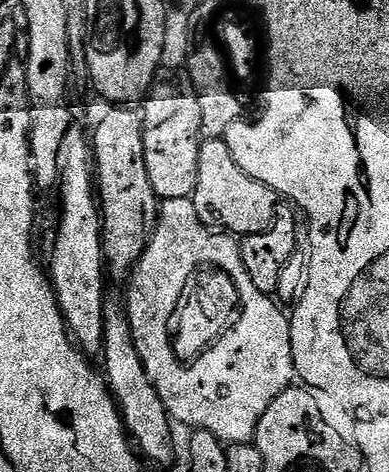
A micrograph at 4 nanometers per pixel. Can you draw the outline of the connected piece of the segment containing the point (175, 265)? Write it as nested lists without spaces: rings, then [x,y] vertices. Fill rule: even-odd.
[[[191,197],[185,199],[169,199],[163,201],[159,206],[159,225],[155,228],[155,234],[151,237],[150,243],[147,245],[146,251],[141,255],[141,259],[131,270],[129,274],[129,282],[131,286],[125,292],[126,312],[129,321],[131,322],[132,339],[134,339],[137,351],[141,355],[141,359],[145,363],[145,371],[149,375],[149,379],[153,383],[153,387],[157,387],[157,395],[161,395],[161,403],[165,403],[167,408],[167,416],[171,418],[172,422],[183,425],[191,425],[192,430],[209,429],[212,433],[216,433],[219,440],[224,443],[232,445],[245,444],[247,442],[254,442],[255,432],[261,423],[261,419],[265,415],[265,411],[269,411],[269,405],[273,403],[273,399],[277,399],[277,395],[281,395],[286,389],[292,388],[293,382],[296,380],[297,374],[295,371],[295,360],[293,359],[293,347],[291,346],[291,323],[288,314],[282,313],[274,305],[272,298],[268,294],[257,291],[257,286],[253,284],[253,279],[249,279],[249,271],[245,271],[245,263],[241,259],[240,244],[234,242],[234,238],[229,236],[226,232],[218,231],[214,233],[213,230],[207,229],[204,214],[197,211],[194,200]],[[203,261],[215,261],[215,264],[223,265],[224,269],[230,270],[230,273],[235,277],[236,285],[239,285],[240,292],[243,293],[243,301],[247,301],[247,317],[243,317],[243,321],[239,321],[239,329],[235,329],[235,333],[231,333],[231,337],[227,337],[227,341],[223,341],[223,345],[219,345],[219,349],[214,349],[206,360],[202,360],[202,364],[197,365],[193,373],[182,373],[177,371],[174,363],[174,358],[171,357],[171,350],[168,349],[167,341],[167,317],[171,317],[171,305],[175,305],[175,297],[179,297],[179,289],[183,289],[183,281],[187,281],[187,276],[190,275],[191,269],[195,269],[195,265],[203,265]]]

